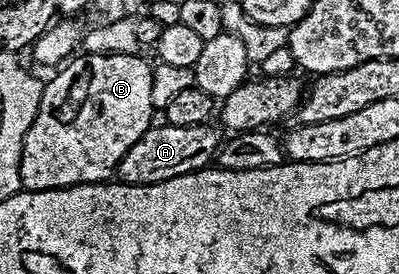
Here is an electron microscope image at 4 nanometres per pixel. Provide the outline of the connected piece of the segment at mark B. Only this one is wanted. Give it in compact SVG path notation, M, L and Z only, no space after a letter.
M86 52L57 69L54 80L46 80L38 113L28 126L22 143L20 178L27 192L70 188L73 184L101 184L117 173L120 158L132 150L132 142L152 126L154 116L154 72L144 57L134 52Z

